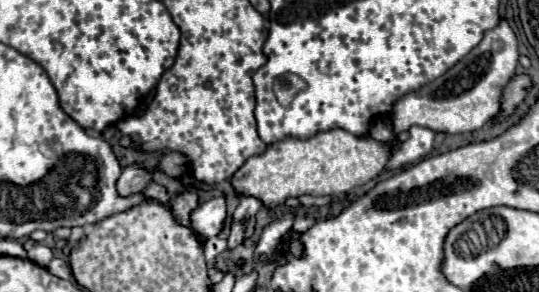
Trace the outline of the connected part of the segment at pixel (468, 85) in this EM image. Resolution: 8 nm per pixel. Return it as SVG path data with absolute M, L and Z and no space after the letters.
M506 20L486 32L484 40L440 78L428 82L416 92L408 92L392 104L390 120L394 124L394 134L408 130L410 126L426 126L434 132L462 134L482 128L500 110L500 92L514 76L518 66L518 40L510 30Z

